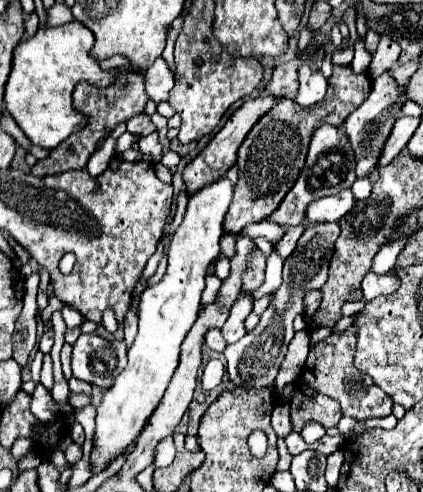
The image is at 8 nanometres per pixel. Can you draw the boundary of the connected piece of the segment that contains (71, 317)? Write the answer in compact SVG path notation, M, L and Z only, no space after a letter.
M72 307L62 309L62 319L64 319L68 329L74 329L74 327L78 327L82 323L82 315L78 315L78 311L74 311Z

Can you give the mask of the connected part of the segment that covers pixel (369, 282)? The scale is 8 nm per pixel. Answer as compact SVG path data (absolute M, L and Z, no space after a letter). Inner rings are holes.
M368 271L362 279L362 293L364 293L364 301L372 301L378 295L390 295L396 287L398 287L398 277L394 277L392 273L384 273L384 275L376 275L372 271Z

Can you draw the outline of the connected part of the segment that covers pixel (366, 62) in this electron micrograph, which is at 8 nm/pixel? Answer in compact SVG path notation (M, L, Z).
M357 38L354 46L354 58L351 62L354 74L360 74L369 68L372 56L365 50L364 39Z

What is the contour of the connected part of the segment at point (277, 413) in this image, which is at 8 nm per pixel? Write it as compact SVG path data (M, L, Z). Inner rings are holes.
M278 403L272 411L272 429L276 435L288 435L290 433L290 413L288 413L288 403Z

